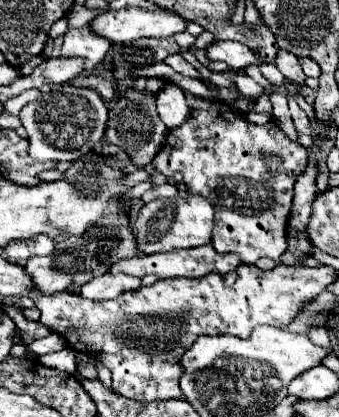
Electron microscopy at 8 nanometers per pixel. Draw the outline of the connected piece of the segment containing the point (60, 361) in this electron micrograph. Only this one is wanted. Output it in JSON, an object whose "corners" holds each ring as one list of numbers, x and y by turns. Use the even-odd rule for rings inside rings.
{"corners":[[65,348,61,352,55,352,55,354,45,354,45,356,39,356,37,358,43,366,51,366,51,368,57,368,57,370,65,370,69,374,75,372,75,356,73,356,73,350,71,348]]}

